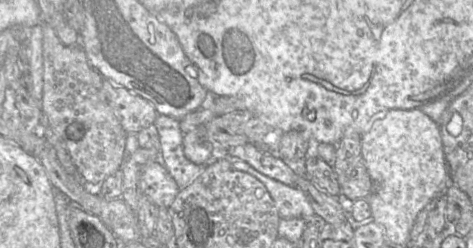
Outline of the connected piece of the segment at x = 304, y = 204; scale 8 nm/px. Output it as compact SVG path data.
M227 154L222 159L226 159L234 169L246 172L264 184L273 199L280 218L302 218L306 222L318 219L308 198L297 186L288 186L262 174L240 158Z

